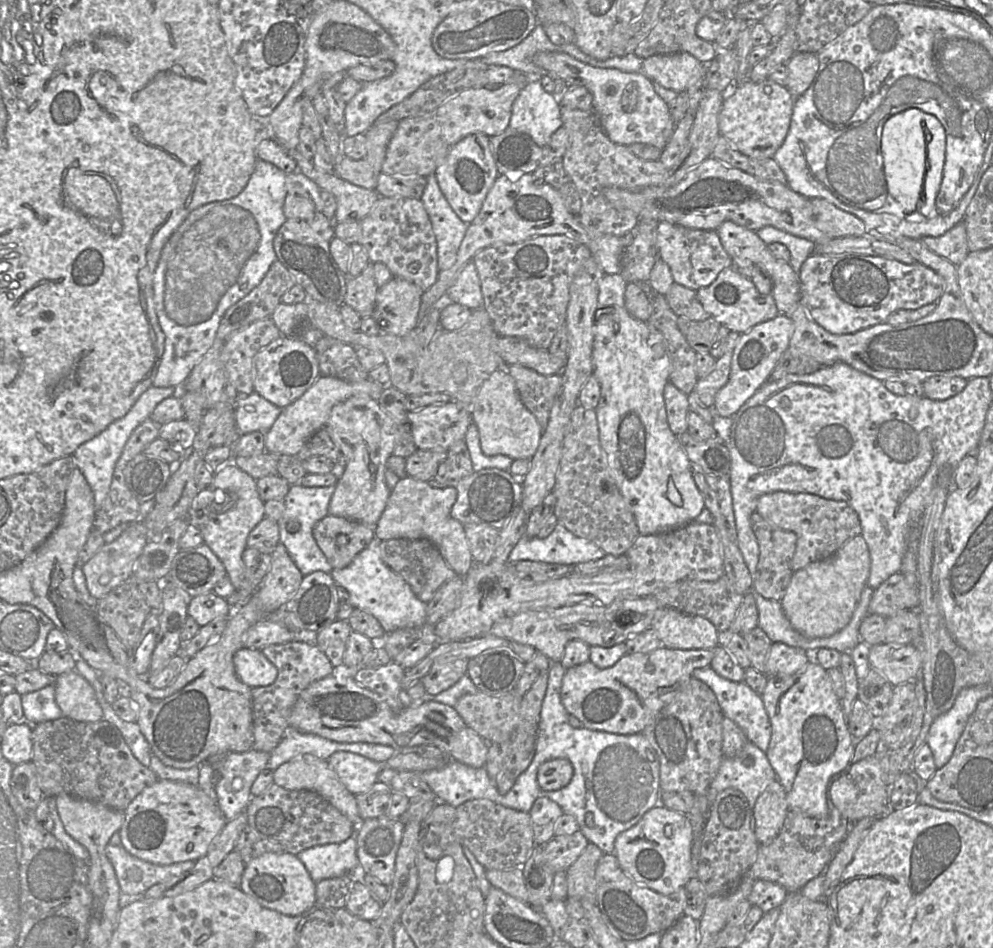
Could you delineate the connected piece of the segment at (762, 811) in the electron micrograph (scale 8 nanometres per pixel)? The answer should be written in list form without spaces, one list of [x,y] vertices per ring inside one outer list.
[[[778,780],[761,793],[752,810],[757,841],[760,846],[768,845],[781,831],[790,811],[785,789]]]

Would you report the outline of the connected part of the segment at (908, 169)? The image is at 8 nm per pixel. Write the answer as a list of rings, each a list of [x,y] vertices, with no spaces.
[[[918,109],[900,112],[890,117],[883,126],[881,152],[888,193],[908,214],[917,209],[924,190],[927,146],[932,141],[931,132],[943,133],[943,129],[935,116]]]

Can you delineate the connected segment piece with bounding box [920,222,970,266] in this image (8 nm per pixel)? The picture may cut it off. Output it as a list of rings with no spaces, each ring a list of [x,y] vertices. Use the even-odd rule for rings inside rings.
[[[963,222],[938,237],[924,237],[920,241],[932,252],[950,261],[955,266],[969,255],[967,233]]]

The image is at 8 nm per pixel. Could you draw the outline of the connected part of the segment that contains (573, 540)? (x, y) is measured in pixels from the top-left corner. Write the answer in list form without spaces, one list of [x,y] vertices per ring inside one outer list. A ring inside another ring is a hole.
[[[562,524],[546,538],[524,535],[508,556],[508,563],[536,561],[550,564],[578,565],[602,559],[607,554],[594,543],[575,536]]]

